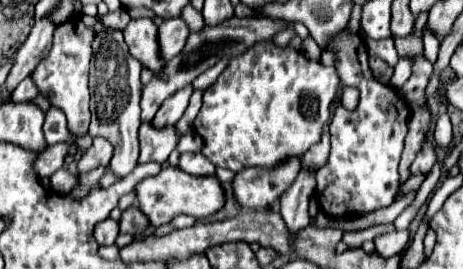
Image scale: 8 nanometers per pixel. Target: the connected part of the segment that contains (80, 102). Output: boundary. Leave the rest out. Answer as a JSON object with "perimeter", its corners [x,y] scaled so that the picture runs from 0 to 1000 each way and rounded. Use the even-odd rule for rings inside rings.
{"perimeter":[[[151,71],[117,115],[117,167],[108,197],[82,234],[73,264],[73,309],[112,390],[130,398],[147,435],[147,472],[160,502],[181,502],[194,465],[194,338],[190,338],[190,242],[194,242],[194,152],[203,115],[173,71]]]}

